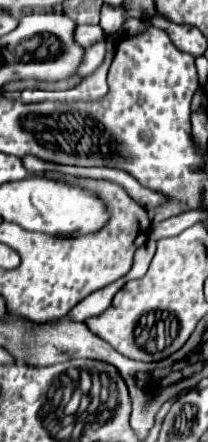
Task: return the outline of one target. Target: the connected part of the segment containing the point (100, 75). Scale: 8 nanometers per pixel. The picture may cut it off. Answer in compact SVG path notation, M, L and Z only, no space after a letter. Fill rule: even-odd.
M108 53L104 63L90 77L84 77L82 83L74 89L68 89L68 91L24 89L20 99L22 101L100 101L108 93L106 71L110 67L110 61L112 61L112 53Z

